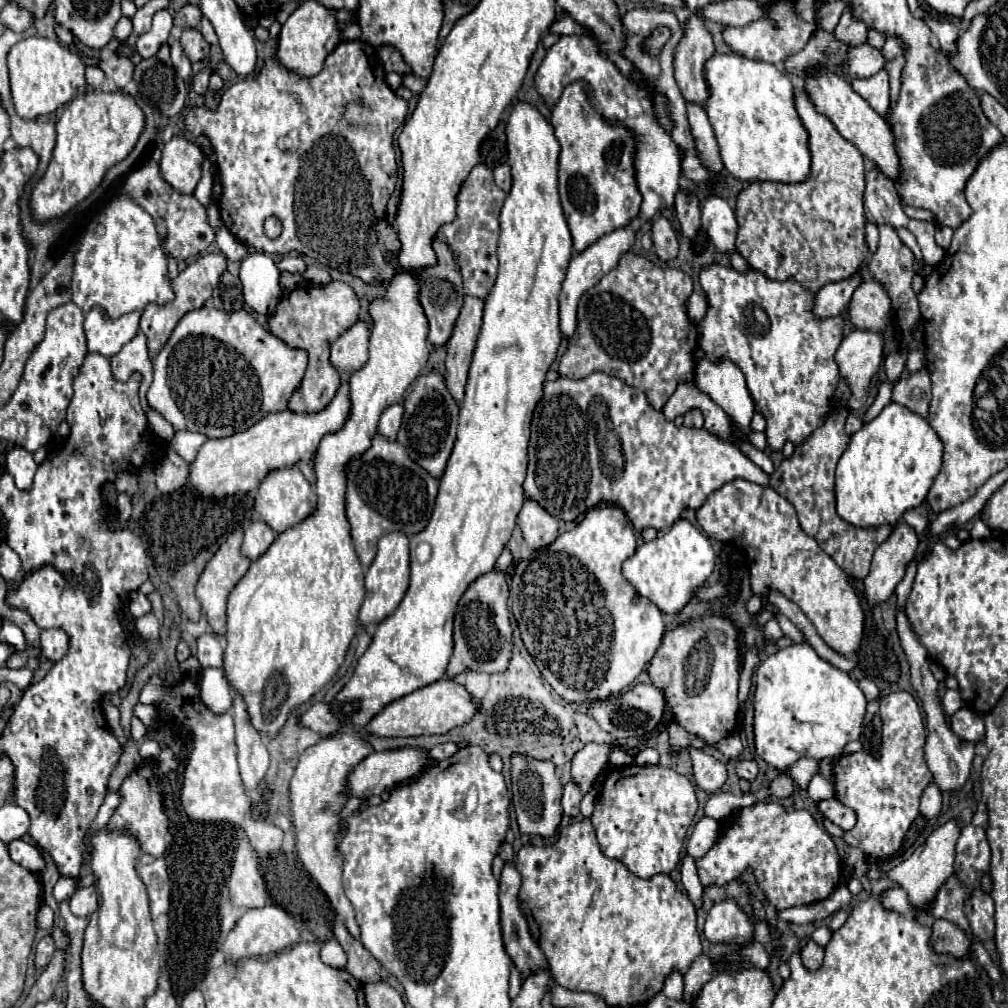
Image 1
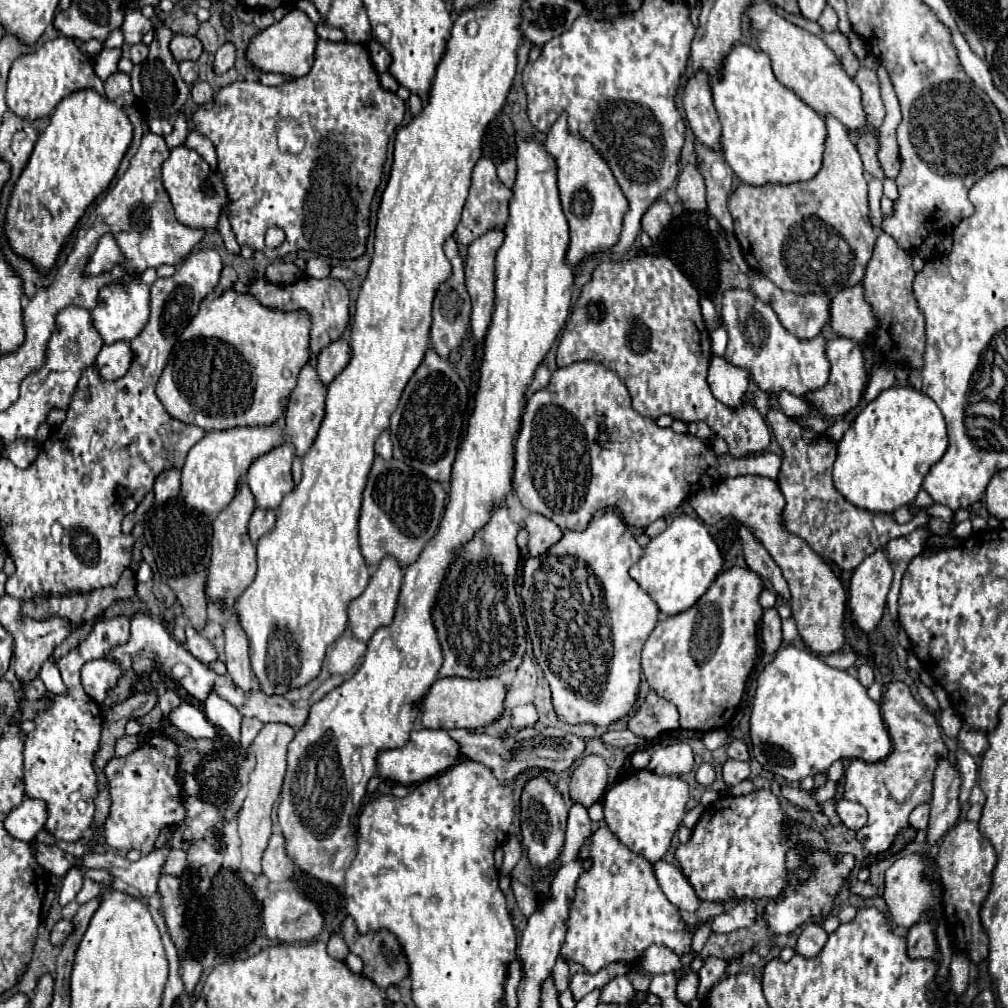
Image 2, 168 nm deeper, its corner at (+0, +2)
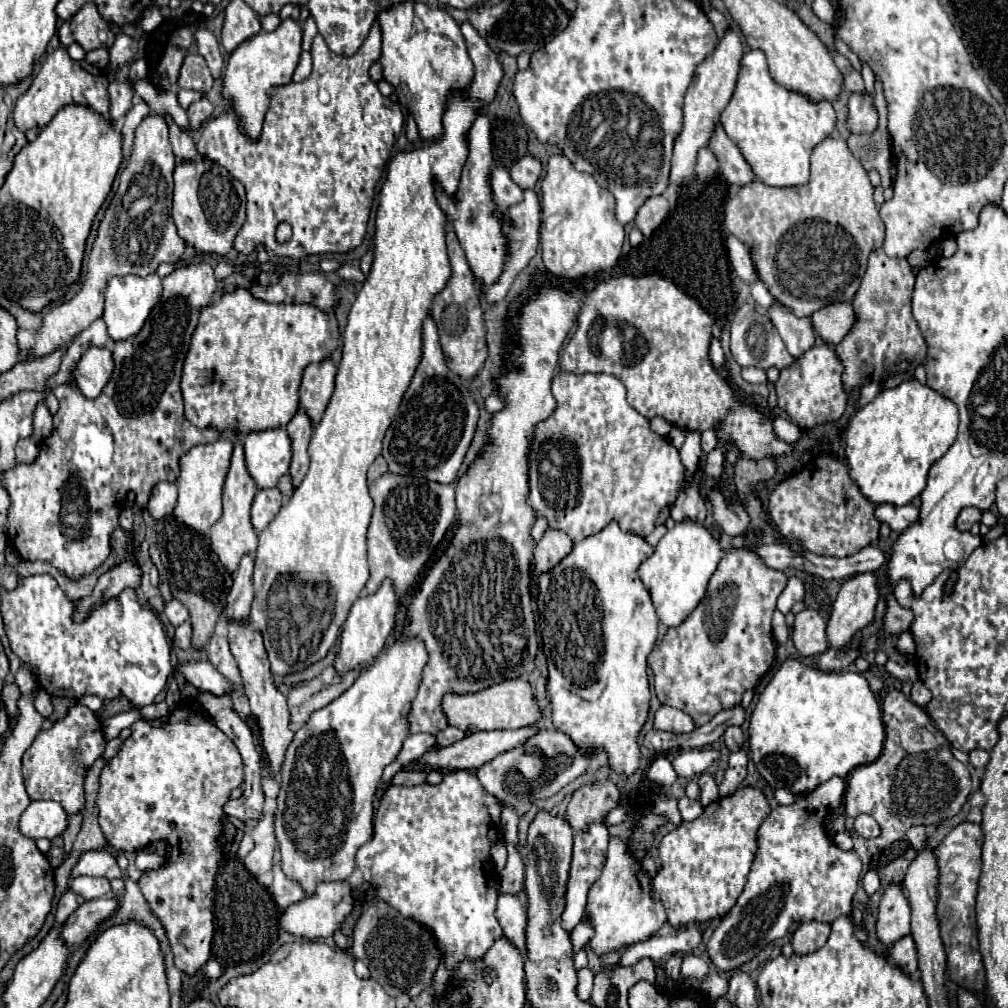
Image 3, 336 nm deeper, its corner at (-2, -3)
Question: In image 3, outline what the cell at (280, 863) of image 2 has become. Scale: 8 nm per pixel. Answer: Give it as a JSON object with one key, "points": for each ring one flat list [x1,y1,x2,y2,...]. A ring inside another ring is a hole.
{"points":[[274,860,274,900,280,908,288,908,290,904,296,904,298,900,304,900,306,894,302,890,302,886,294,880,288,880,280,868,280,860]]}

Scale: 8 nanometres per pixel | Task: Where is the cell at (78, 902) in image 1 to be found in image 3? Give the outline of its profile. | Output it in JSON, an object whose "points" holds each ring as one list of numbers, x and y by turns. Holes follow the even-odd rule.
{"points":[[76,876,70,886,74,892,82,894,84,900,94,900,110,894,110,880,92,878,92,876]]}

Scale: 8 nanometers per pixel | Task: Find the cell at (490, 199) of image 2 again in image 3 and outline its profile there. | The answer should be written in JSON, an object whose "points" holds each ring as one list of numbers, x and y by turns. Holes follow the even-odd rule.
{"points":[[494,168,490,184,492,184,494,200,498,204,498,210,496,210,498,216,502,216,510,206,514,206,522,200,522,188,518,188,518,184,514,184,514,180,510,178,510,172,506,168]]}

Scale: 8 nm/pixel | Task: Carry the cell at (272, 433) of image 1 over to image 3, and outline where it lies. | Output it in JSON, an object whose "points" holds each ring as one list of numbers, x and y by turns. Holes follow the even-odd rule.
{"points":[[222,436,212,444,198,444,180,456,180,474,178,474,178,502,174,516,190,526,196,532,210,530,216,520,222,516,222,486,232,458,232,436]]}

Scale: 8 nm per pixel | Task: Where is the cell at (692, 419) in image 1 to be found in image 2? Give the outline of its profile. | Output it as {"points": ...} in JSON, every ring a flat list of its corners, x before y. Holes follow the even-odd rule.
{"points":[[704,421,688,423,688,433,690,433,690,435,694,435,694,437,704,439,704,441,708,441,708,443,712,443,712,441,714,441,714,433,712,433,712,429,710,429]]}

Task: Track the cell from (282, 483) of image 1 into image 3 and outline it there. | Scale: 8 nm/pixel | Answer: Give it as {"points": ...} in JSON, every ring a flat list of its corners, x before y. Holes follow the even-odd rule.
{"points":[[284,428,250,432,244,438,246,466,258,488,272,488,290,466,290,438]]}

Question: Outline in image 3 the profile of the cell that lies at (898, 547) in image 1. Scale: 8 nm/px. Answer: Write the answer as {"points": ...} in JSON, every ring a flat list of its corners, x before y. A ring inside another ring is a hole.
{"points":[[872,572,852,576,842,584,826,624,826,638,832,648,844,648,860,628,874,622,874,606,878,602,878,596,880,596,880,582]]}

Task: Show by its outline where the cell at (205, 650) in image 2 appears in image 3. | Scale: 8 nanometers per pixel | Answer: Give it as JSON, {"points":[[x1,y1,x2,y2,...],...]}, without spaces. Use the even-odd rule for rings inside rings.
{"points":[[184,622,176,628,174,632,174,646,182,648,182,650,188,650,190,648,190,636,192,636,192,626,190,622]]}

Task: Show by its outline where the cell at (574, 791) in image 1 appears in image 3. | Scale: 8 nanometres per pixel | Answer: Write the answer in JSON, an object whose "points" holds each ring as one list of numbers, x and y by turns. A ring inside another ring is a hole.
{"points":[[592,824,586,832,576,832,576,836,574,836,574,858,572,858,572,868,570,868,568,888,566,888,566,910,562,914,562,926,566,930,572,930,586,912,586,896,588,896,588,890,592,888,592,884,602,874,608,842,610,842,610,834,608,834,606,824]]}

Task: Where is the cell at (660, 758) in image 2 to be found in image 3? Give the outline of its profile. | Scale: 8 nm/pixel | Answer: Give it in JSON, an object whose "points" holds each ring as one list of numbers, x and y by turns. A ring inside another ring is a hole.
{"points":[[688,750,688,752,682,752,674,758,674,768,678,772,680,778,696,778,700,776,714,760,720,758,720,750]]}

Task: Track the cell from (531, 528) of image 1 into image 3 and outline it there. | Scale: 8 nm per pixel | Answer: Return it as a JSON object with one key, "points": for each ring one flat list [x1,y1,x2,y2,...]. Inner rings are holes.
{"points":[[548,530,542,540,536,542,534,550,534,568,536,572,548,572,554,568,562,558,570,554,572,540,562,530]]}

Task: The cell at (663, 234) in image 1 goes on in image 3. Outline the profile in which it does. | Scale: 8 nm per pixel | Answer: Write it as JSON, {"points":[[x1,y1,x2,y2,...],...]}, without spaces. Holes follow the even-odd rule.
{"points":[[652,196,638,210,638,216,634,218,634,224,648,238,664,222,664,218,668,216,668,210,670,210,670,204,668,204,666,196]]}

